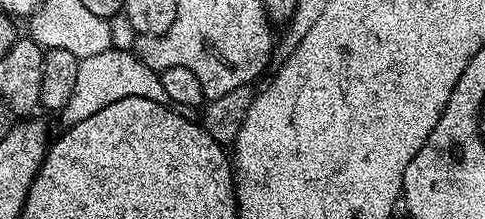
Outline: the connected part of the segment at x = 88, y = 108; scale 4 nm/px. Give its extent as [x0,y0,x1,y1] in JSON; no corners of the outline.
[58,47,169,128]

